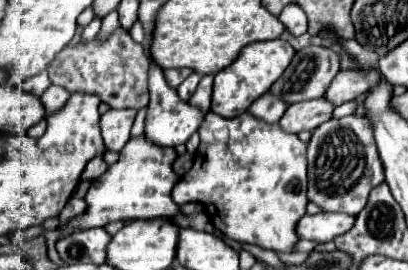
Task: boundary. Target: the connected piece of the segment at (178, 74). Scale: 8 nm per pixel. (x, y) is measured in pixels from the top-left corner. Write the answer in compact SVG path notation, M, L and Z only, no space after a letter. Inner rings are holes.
M170 69L170 71L164 71L164 77L166 77L166 83L176 89L192 71L190 69Z

